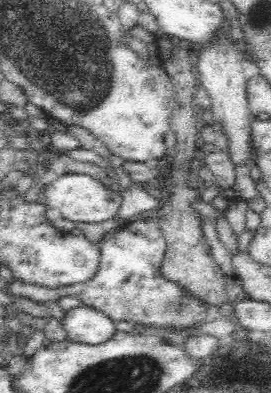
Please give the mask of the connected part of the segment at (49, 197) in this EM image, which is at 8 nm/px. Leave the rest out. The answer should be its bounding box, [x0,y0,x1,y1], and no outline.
[42,173,123,222]

